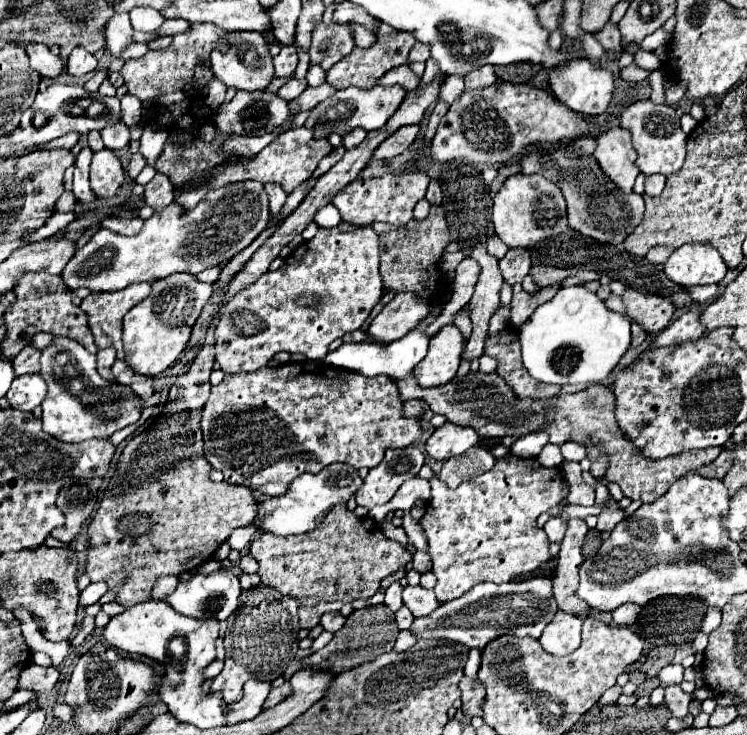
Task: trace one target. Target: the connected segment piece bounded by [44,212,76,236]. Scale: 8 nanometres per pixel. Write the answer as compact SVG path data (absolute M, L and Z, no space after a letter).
M68 212L68 214L54 214L54 216L44 224L44 232L50 232L50 234L54 236L54 234L58 234L62 228L66 228L74 218L76 218L74 212Z

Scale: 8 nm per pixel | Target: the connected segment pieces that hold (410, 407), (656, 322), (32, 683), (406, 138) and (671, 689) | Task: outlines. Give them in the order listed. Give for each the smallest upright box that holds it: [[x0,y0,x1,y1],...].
[[402,400,424,420],[622,290,676,334],[18,666,60,692],[374,124,420,160],[666,684,690,718]]

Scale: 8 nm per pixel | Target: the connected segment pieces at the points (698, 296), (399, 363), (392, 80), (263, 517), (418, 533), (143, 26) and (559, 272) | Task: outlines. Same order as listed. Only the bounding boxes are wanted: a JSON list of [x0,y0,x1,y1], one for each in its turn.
[[685,284,719,303],[326,330,430,380],[380,66,420,90],[252,464,362,536],[402,511,428,552],[130,6,164,32],[530,266,575,286]]

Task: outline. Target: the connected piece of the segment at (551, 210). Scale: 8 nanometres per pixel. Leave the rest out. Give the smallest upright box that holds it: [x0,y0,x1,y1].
[492,174,566,248]

